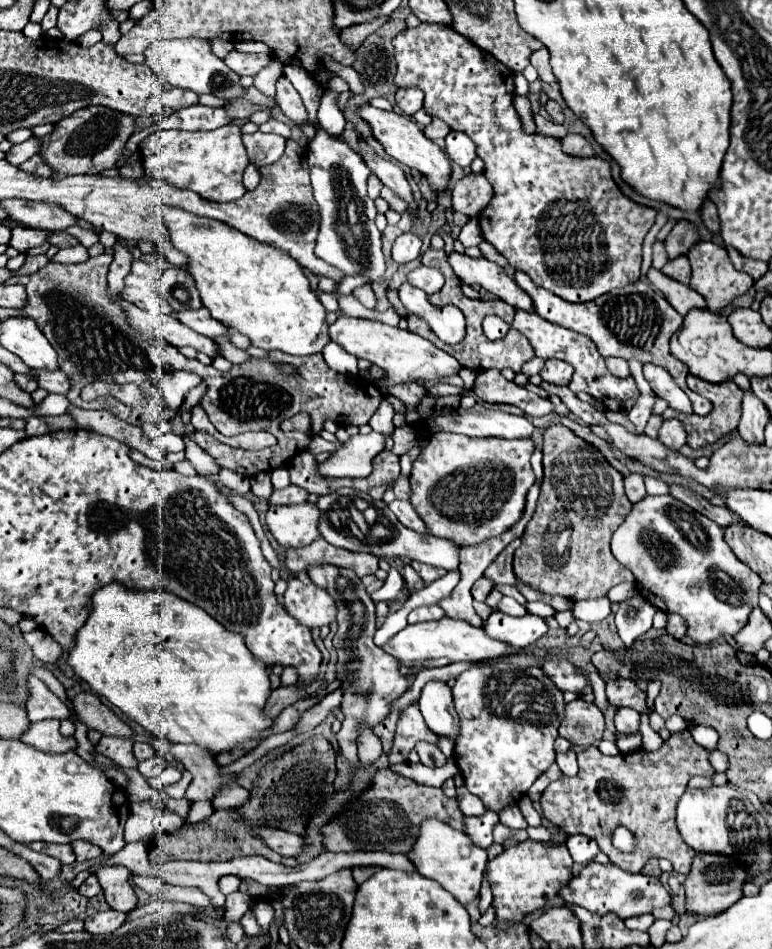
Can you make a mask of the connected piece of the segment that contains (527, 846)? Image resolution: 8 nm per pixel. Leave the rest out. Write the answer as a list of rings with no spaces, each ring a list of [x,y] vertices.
[[[525,840],[513,848],[505,848],[495,860],[489,862],[489,882],[493,890],[493,906],[495,906],[495,922],[521,922],[525,914],[543,908],[547,900],[559,894],[563,886],[567,886],[569,878],[573,878],[573,858],[565,844],[543,844],[537,840]]]

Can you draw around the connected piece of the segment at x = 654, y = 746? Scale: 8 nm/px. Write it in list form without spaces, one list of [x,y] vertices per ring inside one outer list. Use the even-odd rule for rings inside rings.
[[[643,713],[641,716],[640,733],[642,735],[641,748],[647,751],[656,751],[662,745],[662,738],[658,733],[654,732],[649,724],[650,714]]]

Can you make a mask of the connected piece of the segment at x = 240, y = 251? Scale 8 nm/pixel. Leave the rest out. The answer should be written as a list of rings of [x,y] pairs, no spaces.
[[[163,206],[159,210],[159,218],[167,224],[171,244],[189,258],[185,270],[195,280],[195,286],[201,294],[201,302],[205,308],[209,308],[213,318],[249,336],[253,346],[259,346],[267,352],[281,350],[287,354],[309,356],[309,354],[319,354],[331,342],[325,322],[325,308],[311,292],[309,280],[301,272],[301,266],[287,252],[257,242],[255,238],[241,234],[237,228],[227,226],[225,222],[193,216],[191,212],[185,212],[181,208]]]

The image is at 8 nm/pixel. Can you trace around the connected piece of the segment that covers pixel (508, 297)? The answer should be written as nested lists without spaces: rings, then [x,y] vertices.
[[[451,252],[449,254],[449,264],[453,272],[465,282],[465,284],[479,284],[481,288],[489,290],[503,302],[511,304],[513,308],[523,308],[523,310],[533,310],[533,302],[529,294],[525,294],[515,280],[511,280],[503,268],[487,258],[471,258],[467,254]]]

